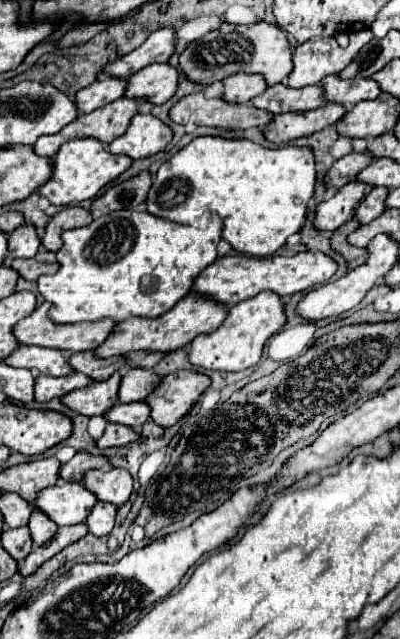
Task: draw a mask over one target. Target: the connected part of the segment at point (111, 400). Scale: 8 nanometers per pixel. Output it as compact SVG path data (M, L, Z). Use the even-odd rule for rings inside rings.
M116 372L104 382L94 382L88 388L74 390L62 398L62 402L78 414L84 416L98 416L108 412L118 402L118 388L122 376Z

